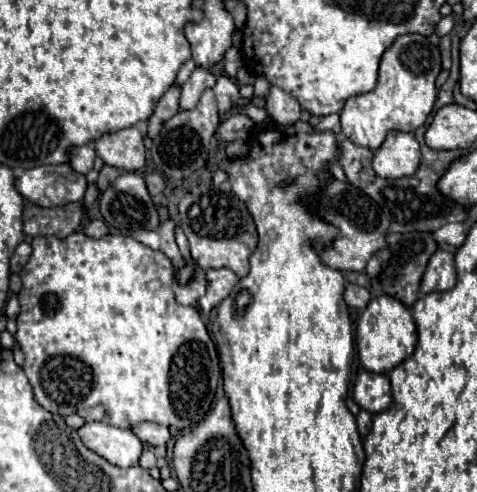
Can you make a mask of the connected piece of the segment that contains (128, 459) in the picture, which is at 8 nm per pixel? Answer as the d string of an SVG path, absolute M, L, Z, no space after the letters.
M86 422L78 430L78 434L92 452L100 454L116 466L130 468L138 464L138 458L142 454L142 442L132 430L122 430L102 422Z

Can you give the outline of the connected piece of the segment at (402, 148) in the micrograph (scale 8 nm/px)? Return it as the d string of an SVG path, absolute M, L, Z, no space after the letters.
M390 132L372 160L372 168L382 178L412 176L420 166L420 144L412 134Z

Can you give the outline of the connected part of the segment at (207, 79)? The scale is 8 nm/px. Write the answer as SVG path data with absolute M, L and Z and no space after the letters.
M198 66L192 76L184 82L182 86L182 98L180 98L180 108L184 110L192 110L196 106L196 102L200 100L202 92L210 86L214 86L216 82L216 74L212 68L204 70L204 66Z

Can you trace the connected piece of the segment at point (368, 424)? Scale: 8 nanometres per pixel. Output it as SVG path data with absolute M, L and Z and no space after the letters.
M360 410L356 416L356 424L358 424L358 432L362 438L368 436L370 428L372 428L372 414L368 414L366 410Z

